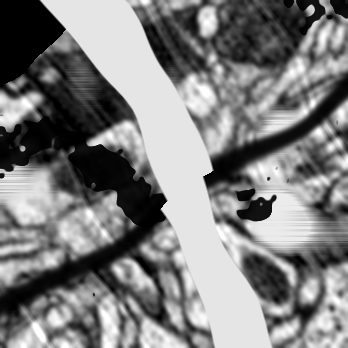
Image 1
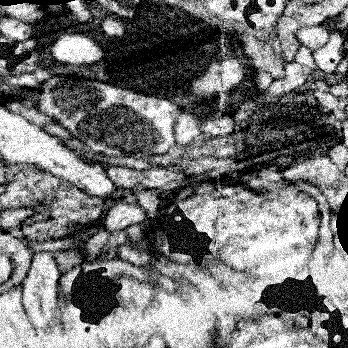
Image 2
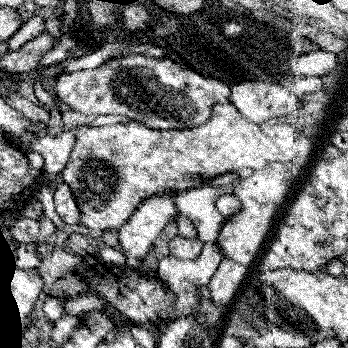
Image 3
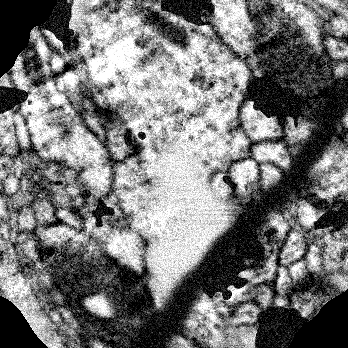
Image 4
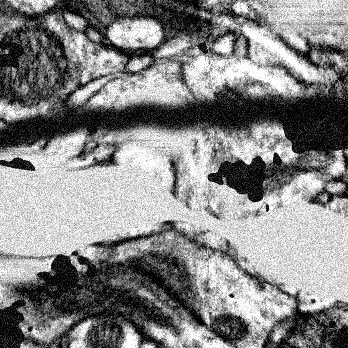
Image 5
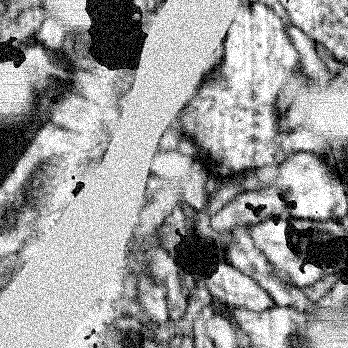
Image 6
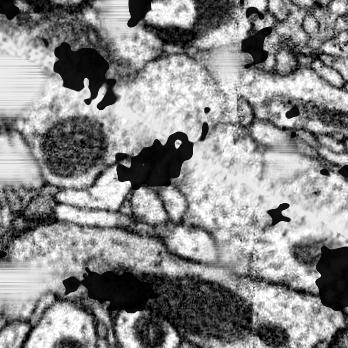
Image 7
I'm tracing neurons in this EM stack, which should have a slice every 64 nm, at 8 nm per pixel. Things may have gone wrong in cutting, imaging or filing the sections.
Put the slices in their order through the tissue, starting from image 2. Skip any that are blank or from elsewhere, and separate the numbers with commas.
2, 6, 1, 3, 4, 7, 5

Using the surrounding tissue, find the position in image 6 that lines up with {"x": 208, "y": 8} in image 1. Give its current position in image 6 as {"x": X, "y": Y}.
{"x": 45, "y": 27}

